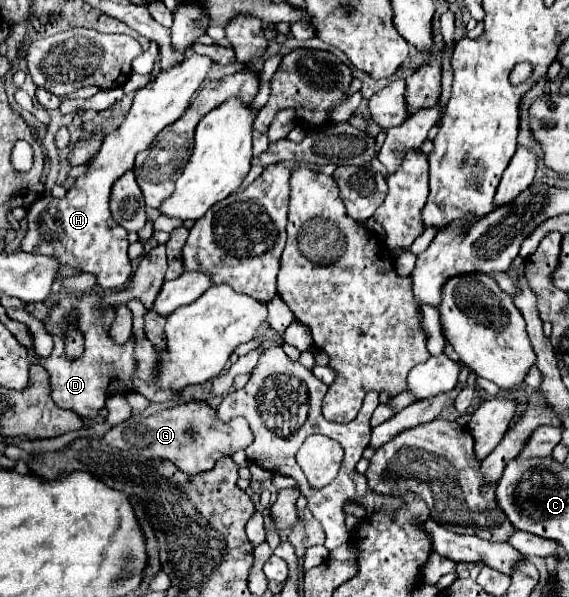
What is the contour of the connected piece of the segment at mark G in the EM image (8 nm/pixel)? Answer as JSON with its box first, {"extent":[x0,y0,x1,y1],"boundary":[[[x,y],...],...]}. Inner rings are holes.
{"extent":[104,402,252,474],"boundary":[[[186,402],[168,410],[160,410],[150,416],[132,416],[130,420],[114,426],[104,434],[104,440],[110,446],[116,446],[124,452],[144,456],[144,458],[162,458],[174,462],[186,474],[198,474],[212,470],[212,466],[222,456],[232,456],[236,450],[252,444],[252,432],[244,418],[236,418],[230,424],[224,424],[216,418],[216,412],[208,402]],[[194,428],[194,436],[186,436],[186,430]]]}

